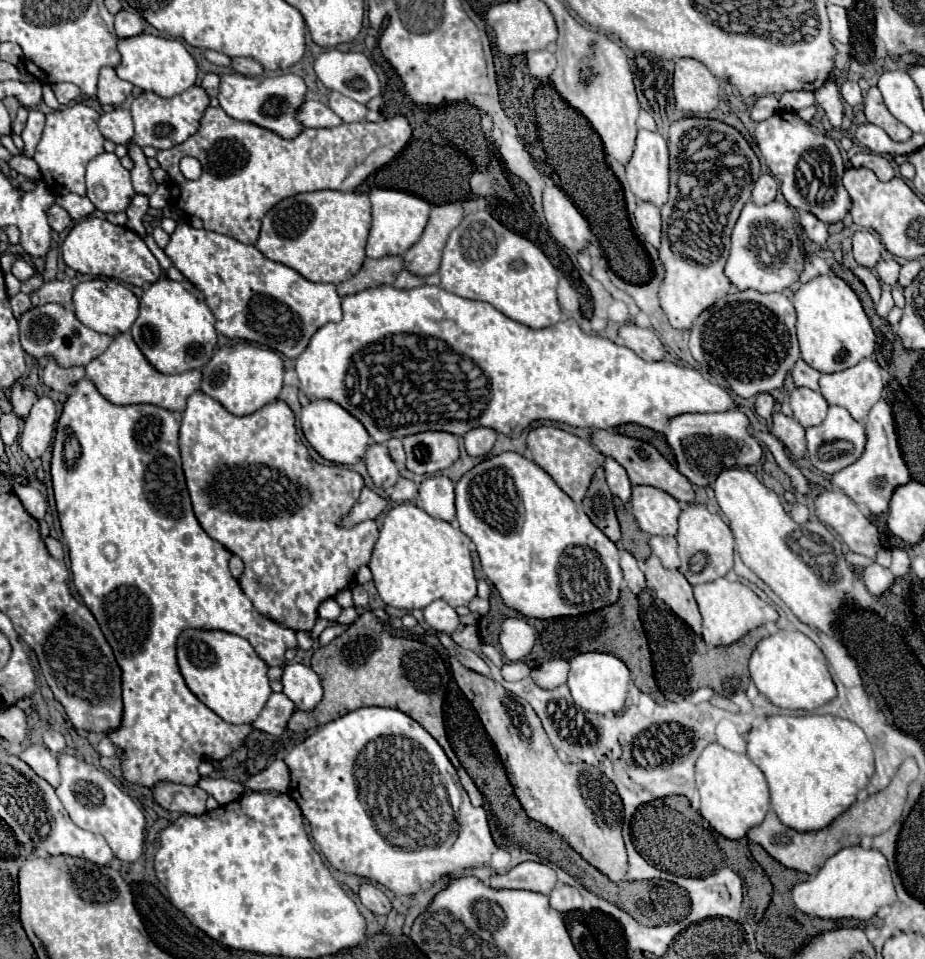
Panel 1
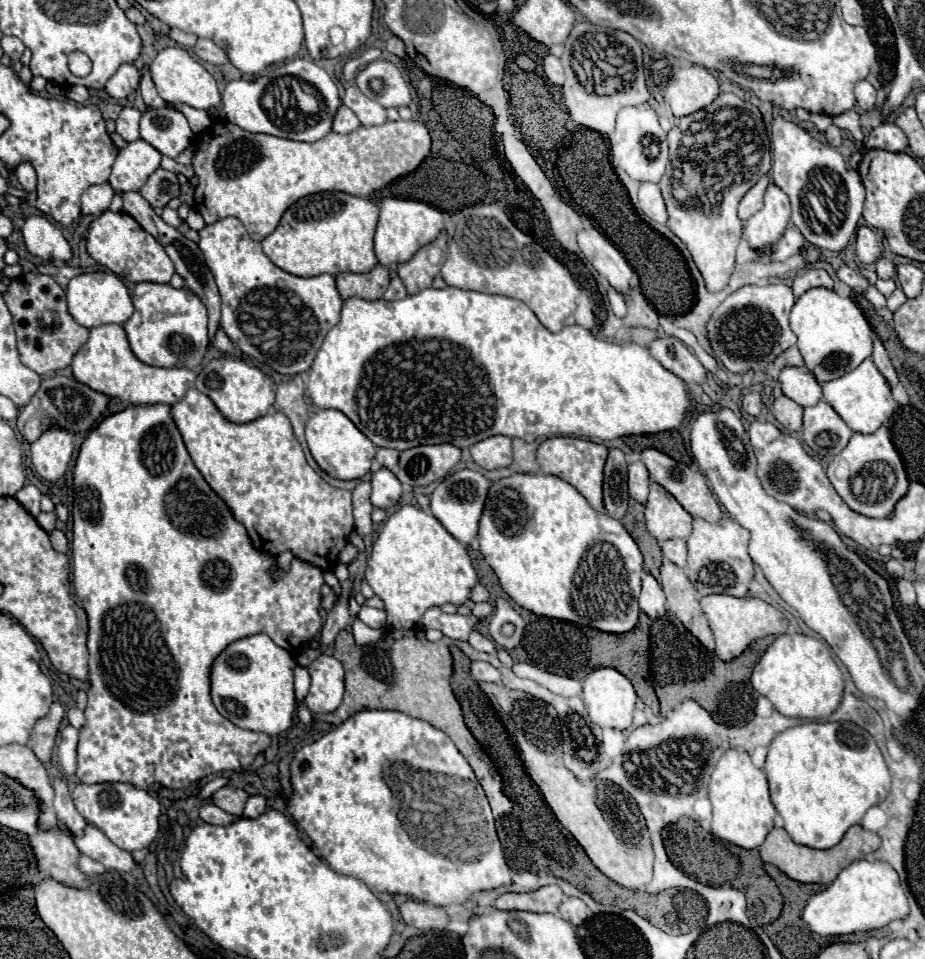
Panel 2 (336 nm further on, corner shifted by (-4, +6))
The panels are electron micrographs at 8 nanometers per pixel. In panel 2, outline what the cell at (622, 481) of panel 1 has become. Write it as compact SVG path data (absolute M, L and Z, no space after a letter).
M632 462L628 466L628 494L638 500L638 502L646 502L648 498L648 470L642 462Z

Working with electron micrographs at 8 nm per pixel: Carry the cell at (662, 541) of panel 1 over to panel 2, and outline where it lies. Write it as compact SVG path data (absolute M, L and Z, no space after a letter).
M672 538L672 540L662 542L662 554L664 554L666 560L684 568L686 566L686 540Z

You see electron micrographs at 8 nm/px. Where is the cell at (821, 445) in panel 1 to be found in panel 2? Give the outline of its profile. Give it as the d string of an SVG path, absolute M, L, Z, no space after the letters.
M820 400L812 408L804 408L804 442L818 456L836 456L842 452L852 436L852 430L836 414L836 410Z

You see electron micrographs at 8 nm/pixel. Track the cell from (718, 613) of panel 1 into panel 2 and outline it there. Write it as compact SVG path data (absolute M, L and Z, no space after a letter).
M710 594L700 600L700 606L714 632L716 654L722 660L732 660L732 658L740 656L748 648L748 644L756 638L762 638L768 634L784 634L788 630L788 620L784 618L784 614L754 596L736 598L736 596L728 596L728 594Z

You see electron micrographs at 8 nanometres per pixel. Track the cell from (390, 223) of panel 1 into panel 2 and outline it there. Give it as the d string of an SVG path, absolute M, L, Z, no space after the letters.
M384 198L380 206L380 220L376 226L376 236L374 236L376 258L384 266L406 262L414 256L418 248L432 242L440 234L442 228L444 228L444 222L442 222L442 212L438 208L426 202L418 202L418 200Z

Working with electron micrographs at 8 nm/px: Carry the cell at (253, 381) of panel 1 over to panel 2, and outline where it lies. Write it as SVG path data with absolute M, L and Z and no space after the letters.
M220 356L210 360L200 370L196 378L196 388L204 392L230 422L236 422L236 424L252 422L268 414L268 410L274 404L274 382L270 380L270 376L264 374L258 366L252 366L232 356Z

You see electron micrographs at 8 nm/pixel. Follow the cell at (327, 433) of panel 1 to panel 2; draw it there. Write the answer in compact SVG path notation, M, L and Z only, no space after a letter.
M318 410L306 422L306 442L318 462L318 466L334 478L340 480L358 480L370 472L376 446L352 424L352 420L340 410Z

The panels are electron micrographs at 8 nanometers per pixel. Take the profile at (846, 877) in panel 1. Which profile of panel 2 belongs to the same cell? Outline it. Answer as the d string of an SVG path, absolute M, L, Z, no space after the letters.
M856 860L846 866L824 892L810 896L802 918L820 936L840 936L882 928L896 918L908 916L908 902L896 870L878 860Z

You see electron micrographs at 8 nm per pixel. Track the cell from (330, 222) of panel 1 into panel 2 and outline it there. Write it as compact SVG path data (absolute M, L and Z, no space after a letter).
M318 192L294 202L278 228L262 240L262 248L278 268L294 276L368 272L378 264L372 246L376 222L378 206L372 200L346 192Z

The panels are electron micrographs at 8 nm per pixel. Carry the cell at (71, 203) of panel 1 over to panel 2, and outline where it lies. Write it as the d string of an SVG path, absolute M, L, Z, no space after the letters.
M110 184L90 186L82 194L82 214L100 216L102 212L108 210L108 206L112 202L112 196L114 196L114 190L110 188Z

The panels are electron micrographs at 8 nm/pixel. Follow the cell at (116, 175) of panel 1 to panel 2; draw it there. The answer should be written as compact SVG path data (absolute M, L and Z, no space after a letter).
M144 140L130 142L122 148L112 164L112 174L108 184L114 192L138 192L148 176L160 166L162 154Z

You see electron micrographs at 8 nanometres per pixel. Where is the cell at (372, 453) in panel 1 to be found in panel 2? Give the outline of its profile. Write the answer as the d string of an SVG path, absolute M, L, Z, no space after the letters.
M382 466L372 474L372 504L376 508L388 510L396 506L400 502L400 494L402 494L402 484L392 470Z

